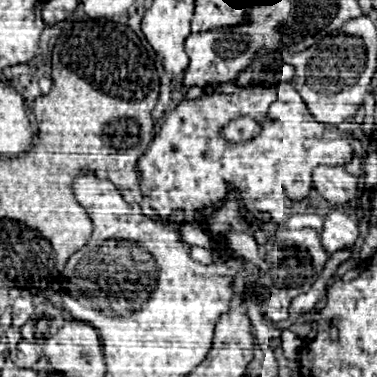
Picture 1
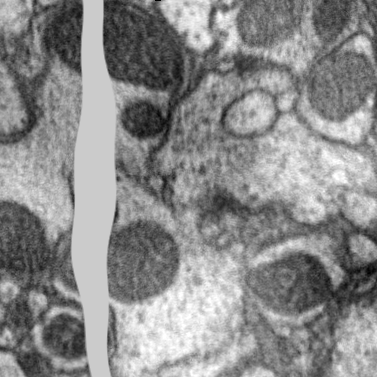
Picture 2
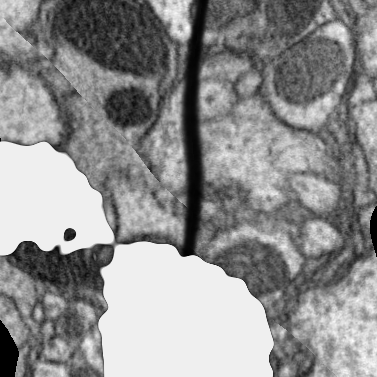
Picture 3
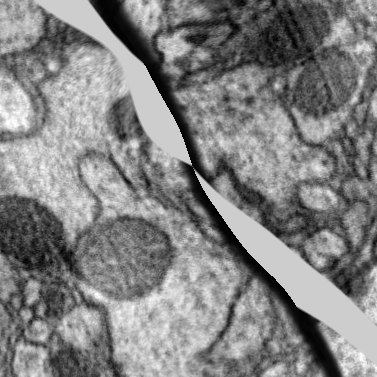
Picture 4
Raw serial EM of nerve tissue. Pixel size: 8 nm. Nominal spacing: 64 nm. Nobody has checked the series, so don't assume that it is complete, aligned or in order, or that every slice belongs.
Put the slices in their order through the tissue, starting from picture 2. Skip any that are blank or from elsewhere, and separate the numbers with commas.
2, 3, 1, 4

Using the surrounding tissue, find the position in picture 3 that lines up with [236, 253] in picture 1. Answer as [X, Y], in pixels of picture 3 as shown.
[205, 220]

